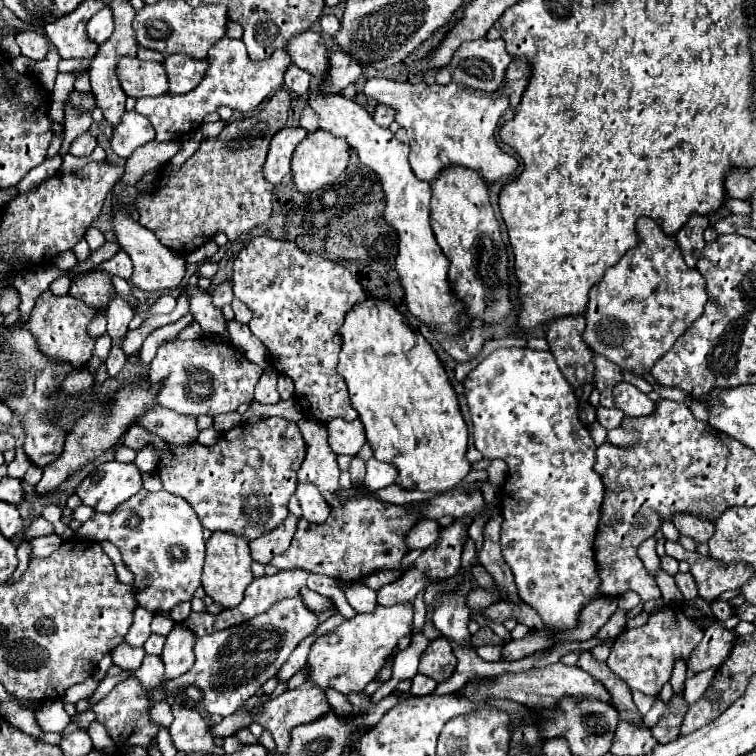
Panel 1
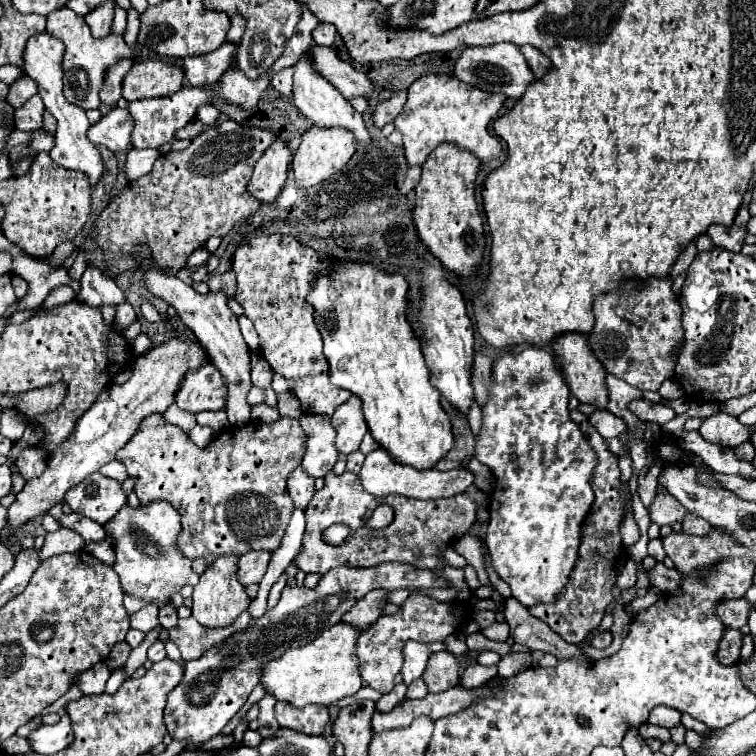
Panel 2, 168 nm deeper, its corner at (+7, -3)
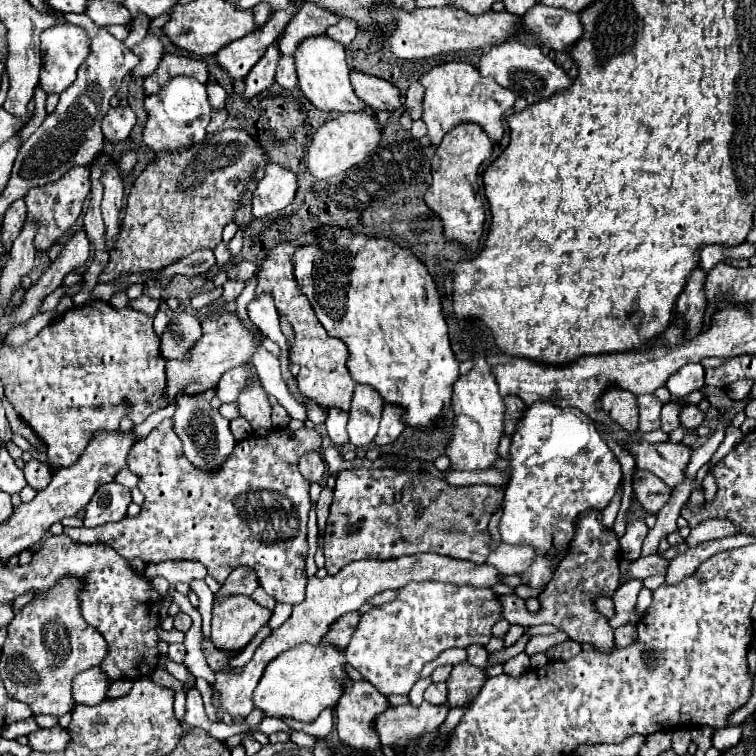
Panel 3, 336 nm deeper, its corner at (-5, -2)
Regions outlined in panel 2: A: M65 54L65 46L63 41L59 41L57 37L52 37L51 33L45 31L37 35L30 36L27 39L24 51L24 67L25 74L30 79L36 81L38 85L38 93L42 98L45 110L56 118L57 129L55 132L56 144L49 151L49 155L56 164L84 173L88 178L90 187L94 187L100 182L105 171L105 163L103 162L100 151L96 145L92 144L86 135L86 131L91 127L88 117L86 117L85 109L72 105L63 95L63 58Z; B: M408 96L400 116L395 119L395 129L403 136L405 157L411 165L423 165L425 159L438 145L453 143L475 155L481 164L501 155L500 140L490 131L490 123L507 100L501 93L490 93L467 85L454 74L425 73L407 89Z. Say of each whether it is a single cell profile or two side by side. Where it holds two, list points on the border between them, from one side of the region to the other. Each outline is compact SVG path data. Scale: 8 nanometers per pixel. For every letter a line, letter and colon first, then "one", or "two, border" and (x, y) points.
A: one
B: one

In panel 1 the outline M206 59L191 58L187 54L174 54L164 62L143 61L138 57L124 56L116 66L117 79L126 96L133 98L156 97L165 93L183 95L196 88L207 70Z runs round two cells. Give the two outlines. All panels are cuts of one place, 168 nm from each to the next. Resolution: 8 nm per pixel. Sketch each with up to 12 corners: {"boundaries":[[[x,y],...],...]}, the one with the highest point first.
{"boundaries":[[[174,54],[162,62],[168,94],[196,88],[206,59]],[[124,56],[116,73],[126,96],[167,93],[162,62]]]}

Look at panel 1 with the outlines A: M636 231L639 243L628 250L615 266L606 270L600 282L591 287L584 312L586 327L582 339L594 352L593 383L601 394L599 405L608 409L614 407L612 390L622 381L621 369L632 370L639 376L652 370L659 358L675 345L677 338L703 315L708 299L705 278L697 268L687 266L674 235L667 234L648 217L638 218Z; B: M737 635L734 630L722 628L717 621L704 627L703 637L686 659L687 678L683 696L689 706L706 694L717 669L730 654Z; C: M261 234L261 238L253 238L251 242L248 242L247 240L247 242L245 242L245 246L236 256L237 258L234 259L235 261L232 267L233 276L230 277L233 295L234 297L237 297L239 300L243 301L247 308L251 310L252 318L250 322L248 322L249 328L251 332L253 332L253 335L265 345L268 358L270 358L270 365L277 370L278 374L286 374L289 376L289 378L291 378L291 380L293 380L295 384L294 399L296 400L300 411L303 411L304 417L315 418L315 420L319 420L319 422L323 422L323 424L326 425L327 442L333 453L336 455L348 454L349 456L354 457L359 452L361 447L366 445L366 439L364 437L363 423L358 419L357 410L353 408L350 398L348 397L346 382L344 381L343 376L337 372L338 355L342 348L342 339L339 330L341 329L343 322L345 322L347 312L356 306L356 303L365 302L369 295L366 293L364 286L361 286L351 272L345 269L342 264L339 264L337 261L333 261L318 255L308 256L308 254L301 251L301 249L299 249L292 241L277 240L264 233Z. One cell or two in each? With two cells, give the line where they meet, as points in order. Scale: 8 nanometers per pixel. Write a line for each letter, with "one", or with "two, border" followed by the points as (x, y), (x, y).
A: two, border (594, 353), (600, 353), (621, 368)
B: two, border (716, 669), (712, 666), (687, 677)
C: two, border (357, 419), (346, 421), (341, 417), (334, 417), (326, 425)

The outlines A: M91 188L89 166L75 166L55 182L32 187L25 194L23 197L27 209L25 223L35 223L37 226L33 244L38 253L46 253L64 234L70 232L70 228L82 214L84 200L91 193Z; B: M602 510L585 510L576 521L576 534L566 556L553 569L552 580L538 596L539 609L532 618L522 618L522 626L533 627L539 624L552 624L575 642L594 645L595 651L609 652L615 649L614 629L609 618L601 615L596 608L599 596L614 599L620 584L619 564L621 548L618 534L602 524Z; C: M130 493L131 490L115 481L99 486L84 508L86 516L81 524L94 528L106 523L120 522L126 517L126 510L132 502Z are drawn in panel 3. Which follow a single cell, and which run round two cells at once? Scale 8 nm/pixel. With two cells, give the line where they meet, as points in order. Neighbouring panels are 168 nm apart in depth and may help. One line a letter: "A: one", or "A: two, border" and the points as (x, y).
A: one
B: one
C: one

